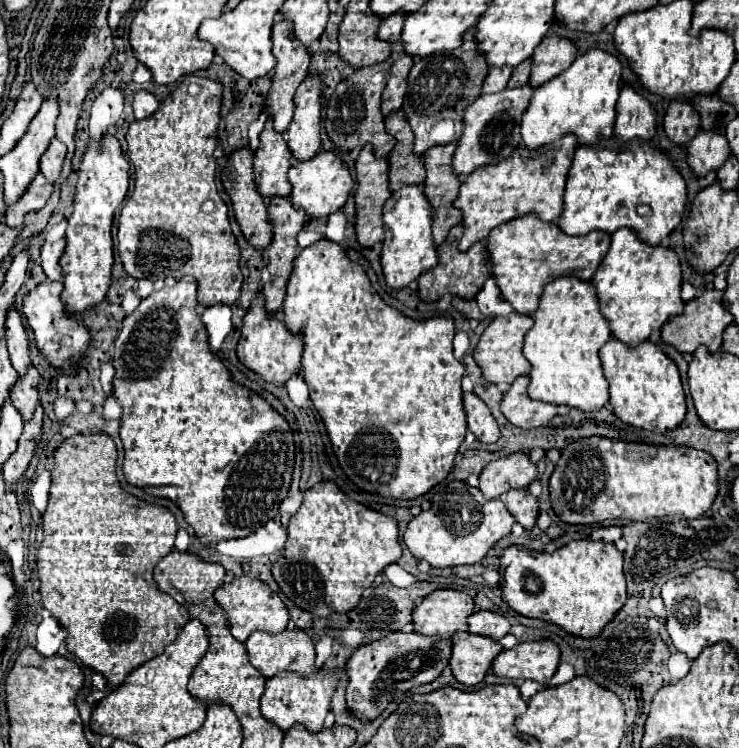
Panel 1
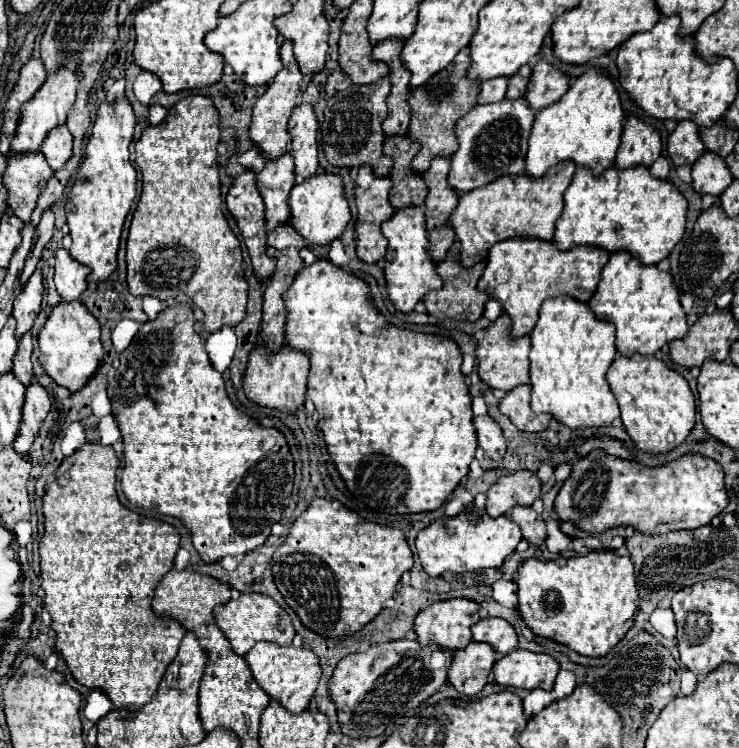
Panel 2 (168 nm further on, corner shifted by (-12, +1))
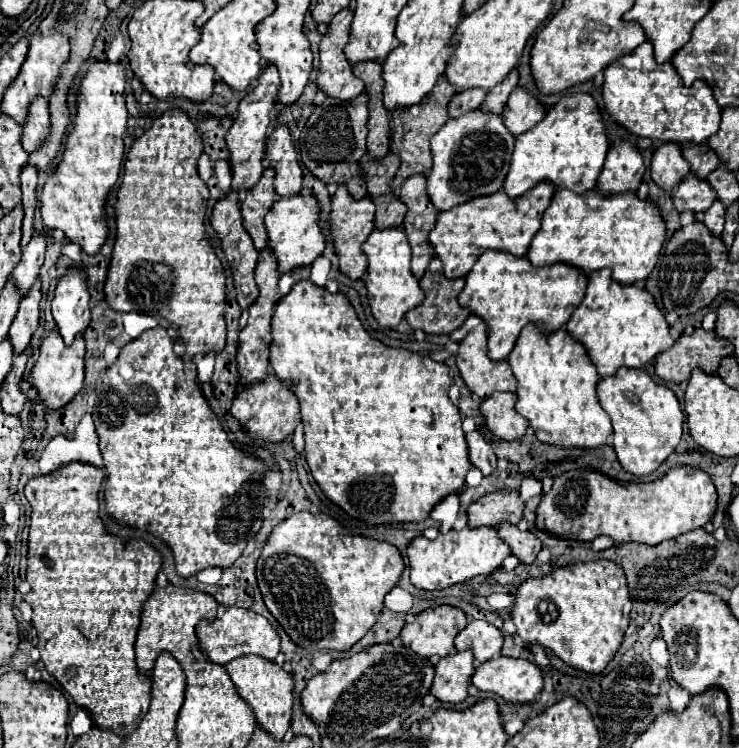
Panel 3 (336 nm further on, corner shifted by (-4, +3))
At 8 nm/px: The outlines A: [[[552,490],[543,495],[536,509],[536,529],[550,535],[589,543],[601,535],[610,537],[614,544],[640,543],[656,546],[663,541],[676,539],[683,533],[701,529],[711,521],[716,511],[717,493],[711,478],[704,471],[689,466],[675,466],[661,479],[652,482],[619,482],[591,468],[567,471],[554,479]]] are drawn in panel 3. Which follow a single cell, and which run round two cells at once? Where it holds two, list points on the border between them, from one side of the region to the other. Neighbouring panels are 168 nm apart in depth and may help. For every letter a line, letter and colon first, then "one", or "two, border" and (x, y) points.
A: one

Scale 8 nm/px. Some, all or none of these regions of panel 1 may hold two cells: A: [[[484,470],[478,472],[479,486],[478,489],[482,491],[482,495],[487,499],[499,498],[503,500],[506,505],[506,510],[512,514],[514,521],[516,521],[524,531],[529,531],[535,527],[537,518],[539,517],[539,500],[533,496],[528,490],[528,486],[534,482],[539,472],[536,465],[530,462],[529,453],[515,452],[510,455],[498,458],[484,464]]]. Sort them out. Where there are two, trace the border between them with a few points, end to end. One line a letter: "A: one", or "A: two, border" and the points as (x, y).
A: two, border (527, 489), (525, 487), (522, 489), (513, 488), (500, 498)

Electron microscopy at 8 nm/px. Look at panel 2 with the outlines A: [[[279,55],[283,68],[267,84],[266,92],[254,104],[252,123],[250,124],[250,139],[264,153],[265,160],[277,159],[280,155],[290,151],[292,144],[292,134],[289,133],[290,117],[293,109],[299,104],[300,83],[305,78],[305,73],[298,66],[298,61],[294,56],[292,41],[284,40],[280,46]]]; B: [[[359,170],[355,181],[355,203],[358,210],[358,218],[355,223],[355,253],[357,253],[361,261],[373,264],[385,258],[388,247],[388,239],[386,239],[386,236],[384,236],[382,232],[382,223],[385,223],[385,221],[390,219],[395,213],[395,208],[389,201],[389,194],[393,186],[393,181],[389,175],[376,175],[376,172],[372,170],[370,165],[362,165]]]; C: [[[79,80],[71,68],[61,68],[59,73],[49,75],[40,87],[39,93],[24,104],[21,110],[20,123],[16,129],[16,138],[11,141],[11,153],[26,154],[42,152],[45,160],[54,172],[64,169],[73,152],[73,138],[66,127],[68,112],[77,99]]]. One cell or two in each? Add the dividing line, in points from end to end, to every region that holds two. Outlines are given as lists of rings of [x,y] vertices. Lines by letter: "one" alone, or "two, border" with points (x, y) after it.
A: one
B: one
C: two, border (64, 125), (62, 124), (54, 128), (47, 135), (39, 149), (40, 151)

